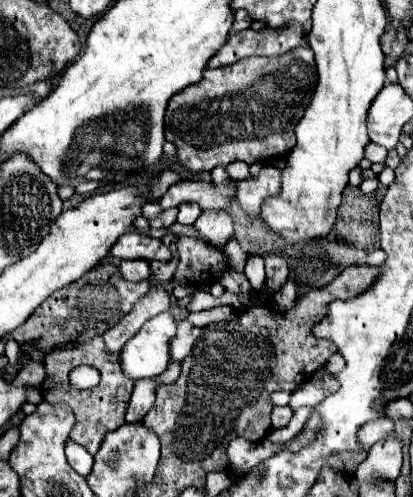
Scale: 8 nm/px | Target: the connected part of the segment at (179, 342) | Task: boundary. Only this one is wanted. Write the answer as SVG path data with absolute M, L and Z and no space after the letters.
M180 320L178 322L178 332L170 342L170 358L176 360L176 362L184 360L190 354L192 346L198 338L200 338L200 328L192 328L186 320Z

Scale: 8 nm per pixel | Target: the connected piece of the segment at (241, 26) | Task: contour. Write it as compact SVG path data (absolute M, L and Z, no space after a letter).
M236 10L236 12L234 12L234 24L232 24L232 30L230 30L230 34L250 28L250 24L252 24L252 18L250 18L250 14L246 14L244 10Z

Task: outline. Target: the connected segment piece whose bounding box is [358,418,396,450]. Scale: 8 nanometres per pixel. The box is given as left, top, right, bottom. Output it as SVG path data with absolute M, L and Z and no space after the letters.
M382 418L382 420L376 420L376 422L364 424L364 426L360 428L360 432L358 432L358 440L360 440L360 444L364 446L364 450L368 450L374 442L384 440L388 434L394 434L394 432L396 432L394 420Z

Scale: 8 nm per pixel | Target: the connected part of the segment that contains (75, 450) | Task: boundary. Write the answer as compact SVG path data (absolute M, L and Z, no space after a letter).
M68 438L66 442L66 456L68 456L68 462L70 466L80 474L80 476L88 476L90 470L92 470L92 456L88 454L88 450L76 442L72 442Z

